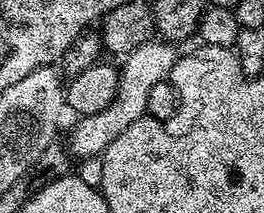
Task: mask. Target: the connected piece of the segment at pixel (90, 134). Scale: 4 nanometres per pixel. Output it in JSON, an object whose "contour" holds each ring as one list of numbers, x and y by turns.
{"contour":[[151,41,140,45,132,54,121,60,118,73,118,88,116,97,100,113,92,113,75,118,74,128,70,131,70,143,68,150,75,160,97,159,132,125,132,121,143,118,147,114,146,106,150,103,150,94,154,86,161,79,165,80,174,67,174,62,180,58,175,44,165,41]]}

